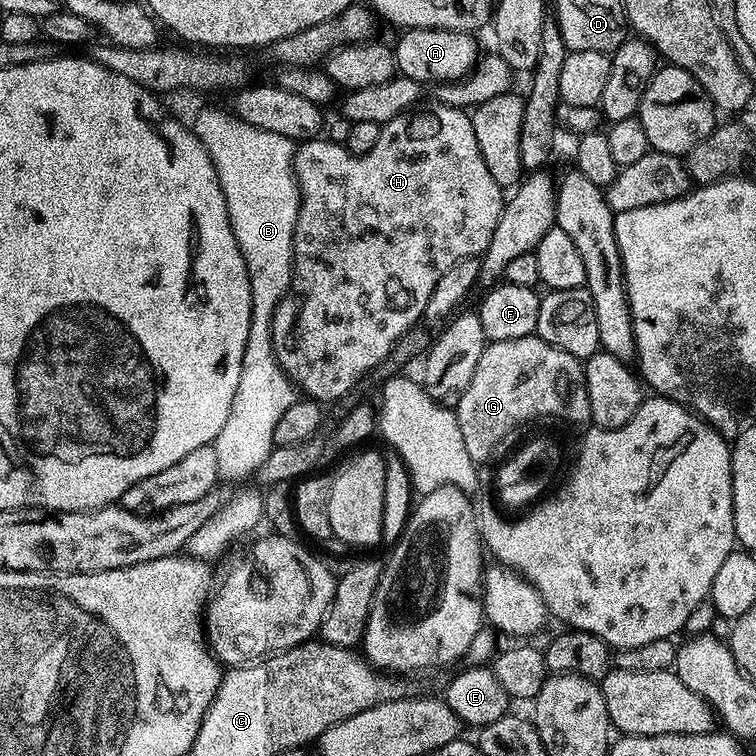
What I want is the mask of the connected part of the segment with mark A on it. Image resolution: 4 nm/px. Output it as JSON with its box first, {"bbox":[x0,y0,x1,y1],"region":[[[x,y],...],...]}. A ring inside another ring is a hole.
{"bbox":[396,28,482,86],"region":[[[409,28],[397,44],[396,71],[399,75],[418,82],[421,86],[439,85],[441,82],[462,80],[481,59],[482,51],[476,45],[476,36],[470,32],[455,32],[441,28]]]}

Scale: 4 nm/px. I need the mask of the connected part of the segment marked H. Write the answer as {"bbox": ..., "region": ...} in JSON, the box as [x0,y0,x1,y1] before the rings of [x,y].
{"bbox":[272,102,506,402],"region":[[[436,102],[433,103],[433,105],[433,108],[421,107],[419,110],[402,112],[400,115],[395,116],[394,119],[386,121],[378,134],[378,142],[374,142],[374,150],[370,150],[361,156],[350,154],[348,149],[342,144],[335,144],[326,138],[317,138],[301,143],[295,156],[292,158],[292,175],[296,177],[296,185],[300,187],[300,213],[296,219],[296,225],[294,226],[291,291],[293,293],[297,292],[300,296],[294,297],[292,301],[289,299],[287,302],[281,303],[278,311],[274,314],[274,318],[272,319],[272,352],[276,356],[276,361],[280,364],[280,369],[288,375],[289,380],[296,385],[297,389],[299,389],[305,397],[311,398],[317,402],[340,399],[346,392],[350,391],[371,368],[378,367],[384,359],[387,361],[389,357],[391,357],[392,349],[419,325],[416,323],[421,323],[424,311],[426,310],[426,302],[430,300],[430,294],[434,294],[434,285],[438,282],[438,278],[442,278],[442,274],[446,274],[446,270],[450,270],[458,262],[483,257],[484,251],[490,246],[490,238],[494,238],[494,226],[498,226],[498,218],[504,209],[506,196],[498,186],[498,182],[494,182],[494,178],[490,178],[490,170],[486,170],[486,162],[482,162],[482,150],[478,150],[478,138],[474,138],[474,126],[472,125],[471,115],[469,115],[465,109],[452,108],[448,104]]]}

